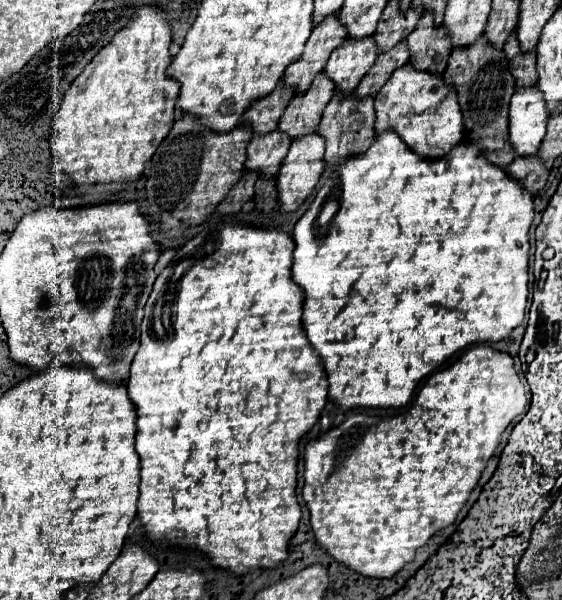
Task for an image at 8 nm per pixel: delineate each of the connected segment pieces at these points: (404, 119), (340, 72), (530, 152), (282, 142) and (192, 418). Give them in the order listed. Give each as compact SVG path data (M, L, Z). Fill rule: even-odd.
M410 64L398 68L380 88L374 98L374 110L376 134L392 128L408 144L408 148L412 148L426 160L438 160L440 156L446 156L450 148L462 140L464 124L456 90L452 86L446 86L440 76L414 70Z
M372 36L364 40L346 38L344 44L332 52L324 72L328 78L332 78L340 98L350 96L356 90L360 80L368 74L368 68L372 68L376 56L378 52Z
M520 88L510 100L510 144L516 158L534 156L546 134L546 102L538 88Z
M276 130L266 136L254 136L250 146L248 146L248 160L246 160L246 170L262 174L266 178L272 178L280 172L280 164L284 156L288 154L292 140Z
M220 224L212 232L200 232L176 250L174 260L156 278L154 290L144 308L140 350L134 356L128 396L136 408L136 452L140 456L140 498L138 498L138 520L144 539L158 546L182 546L200 550L208 556L210 565L236 576L244 576L254 568L276 568L288 558L288 544L298 530L300 504L296 498L296 464L298 446L302 436L316 424L322 408L328 402L328 380L326 372L308 344L302 330L302 302L304 294L300 286L292 284L292 254L294 240L278 230L258 230L250 226Z

